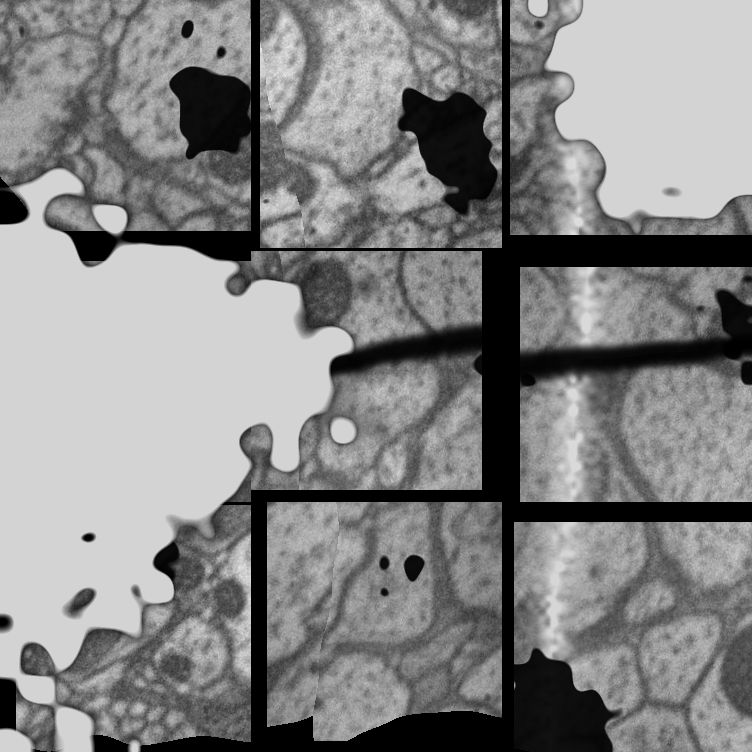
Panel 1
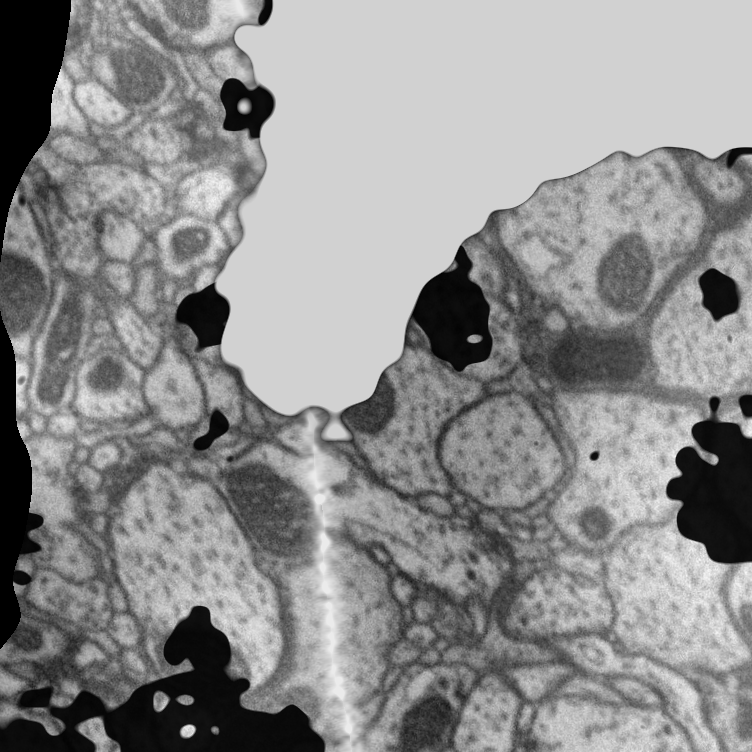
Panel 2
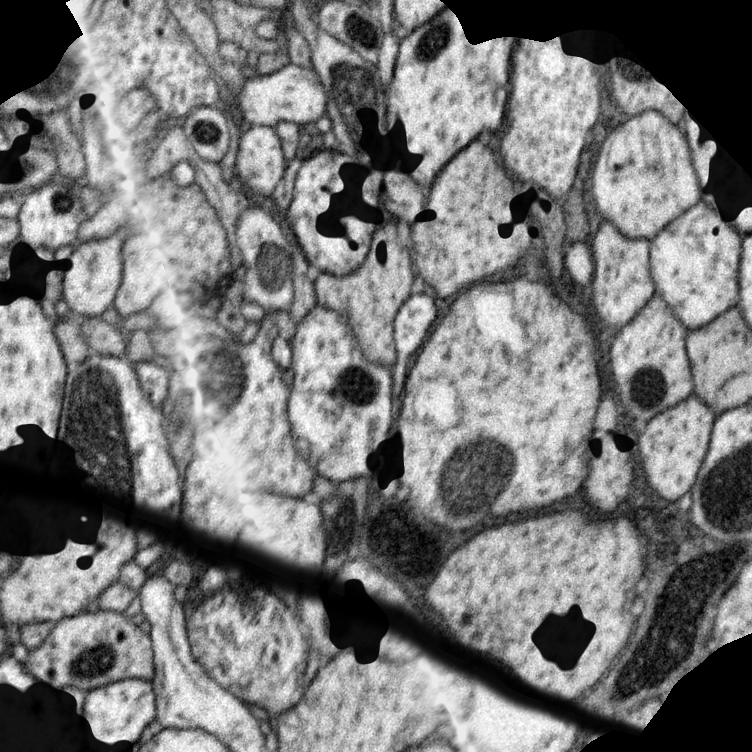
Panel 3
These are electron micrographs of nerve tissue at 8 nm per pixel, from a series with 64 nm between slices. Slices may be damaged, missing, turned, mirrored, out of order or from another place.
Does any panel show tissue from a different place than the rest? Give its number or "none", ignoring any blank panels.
none

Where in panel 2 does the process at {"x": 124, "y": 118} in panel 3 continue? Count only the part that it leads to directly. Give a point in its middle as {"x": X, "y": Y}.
{"x": 121, "y": 239}

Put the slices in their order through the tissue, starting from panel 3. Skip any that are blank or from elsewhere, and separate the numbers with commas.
3, 2, 1

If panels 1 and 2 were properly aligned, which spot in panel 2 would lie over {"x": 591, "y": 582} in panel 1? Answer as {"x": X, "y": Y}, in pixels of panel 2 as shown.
{"x": 656, "y": 174}

